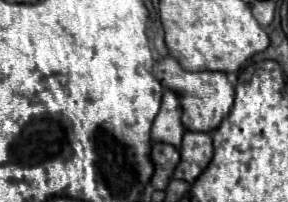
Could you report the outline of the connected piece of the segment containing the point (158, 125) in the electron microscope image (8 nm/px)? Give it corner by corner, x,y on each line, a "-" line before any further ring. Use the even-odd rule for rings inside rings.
164,90
162,106
154,118
152,132
150,132
152,140
154,142
166,142
166,144
180,148
182,134
184,134
184,126
182,126
180,116
182,116
182,108
180,108
178,96
170,90

